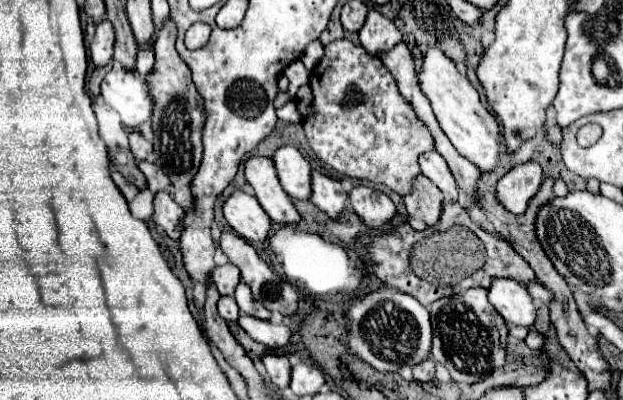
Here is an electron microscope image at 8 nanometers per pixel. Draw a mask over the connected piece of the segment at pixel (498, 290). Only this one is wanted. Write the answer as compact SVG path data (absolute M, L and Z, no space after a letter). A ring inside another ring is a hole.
M493 279L489 301L511 325L531 327L535 323L537 309L533 305L533 299L527 287L513 279Z

